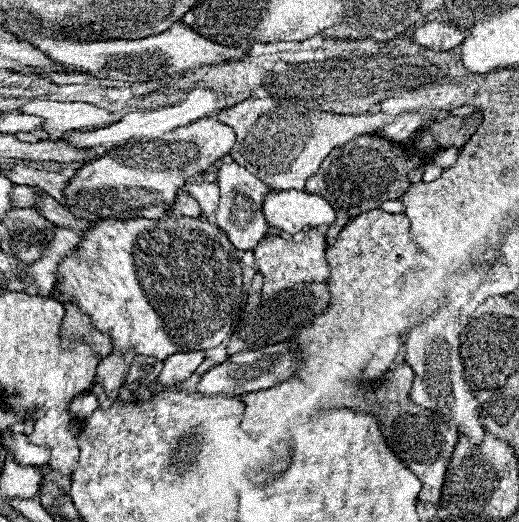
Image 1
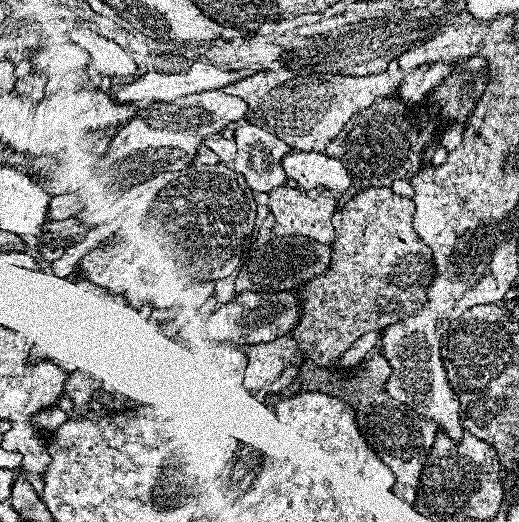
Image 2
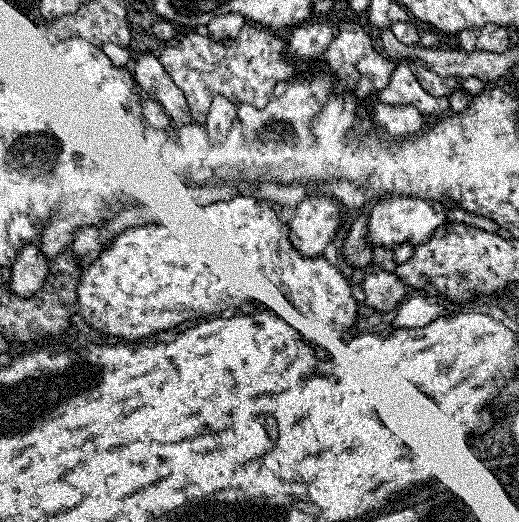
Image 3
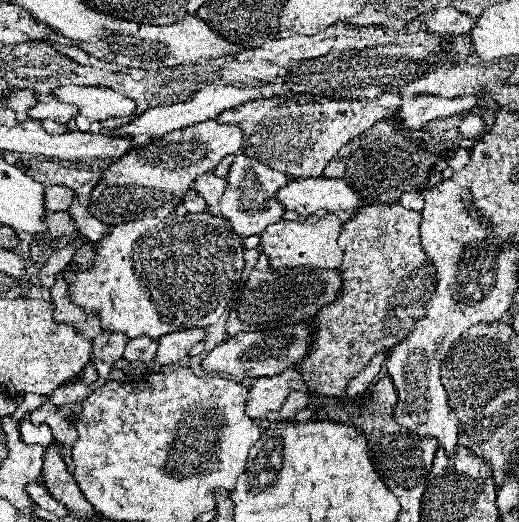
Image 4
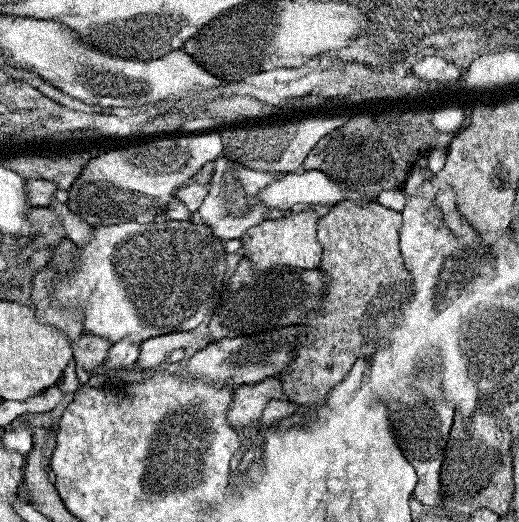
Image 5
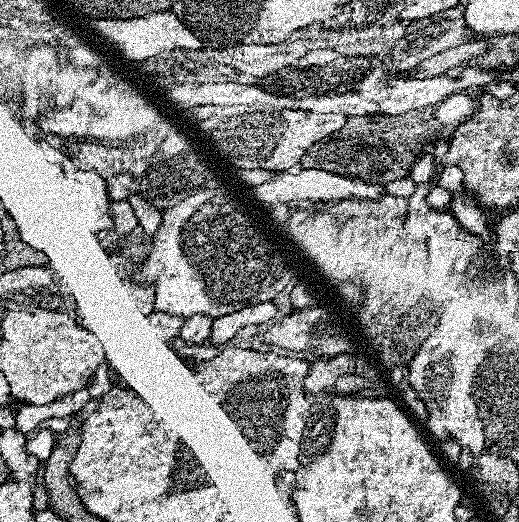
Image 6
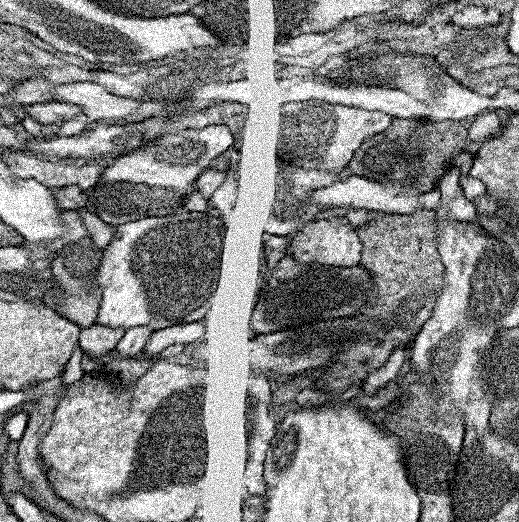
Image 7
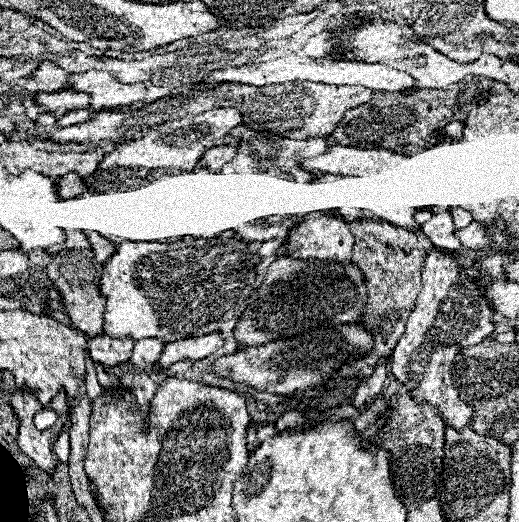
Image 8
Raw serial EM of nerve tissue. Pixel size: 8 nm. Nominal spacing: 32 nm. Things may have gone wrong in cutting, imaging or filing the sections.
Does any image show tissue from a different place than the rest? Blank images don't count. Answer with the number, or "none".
3

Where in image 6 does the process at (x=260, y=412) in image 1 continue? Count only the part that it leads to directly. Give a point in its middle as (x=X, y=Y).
(x=322, y=375)

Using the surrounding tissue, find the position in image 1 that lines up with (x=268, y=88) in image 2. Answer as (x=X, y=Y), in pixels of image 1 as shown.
(x=254, y=116)

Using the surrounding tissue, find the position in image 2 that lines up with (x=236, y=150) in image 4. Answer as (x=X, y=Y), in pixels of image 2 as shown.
(x=242, y=118)

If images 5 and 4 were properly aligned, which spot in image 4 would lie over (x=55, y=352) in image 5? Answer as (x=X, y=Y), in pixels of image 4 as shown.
(x=75, y=345)

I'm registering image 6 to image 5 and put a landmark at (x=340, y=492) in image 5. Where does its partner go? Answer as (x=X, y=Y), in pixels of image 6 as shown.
(x=378, y=501)

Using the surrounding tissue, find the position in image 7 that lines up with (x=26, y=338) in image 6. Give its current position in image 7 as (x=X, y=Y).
(x=3, y=328)

